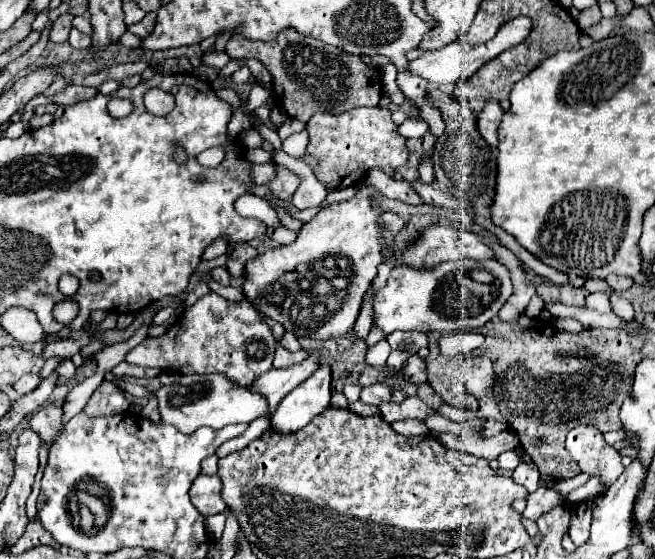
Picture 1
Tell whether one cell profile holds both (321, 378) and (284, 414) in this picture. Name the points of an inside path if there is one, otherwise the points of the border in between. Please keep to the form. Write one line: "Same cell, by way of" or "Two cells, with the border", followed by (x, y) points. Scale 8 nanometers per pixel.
Same cell, by way of (301, 398)

